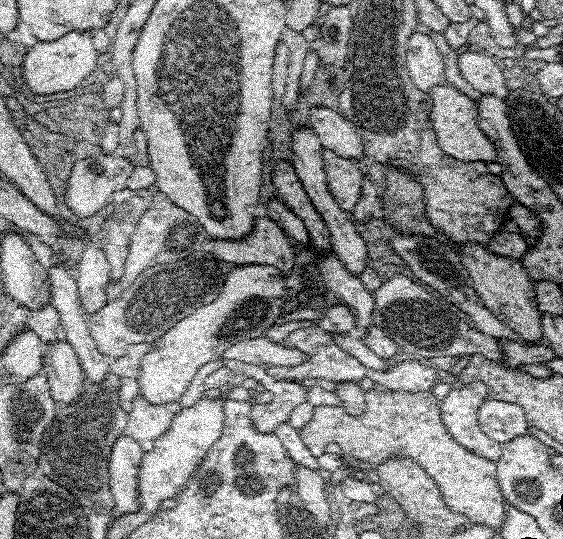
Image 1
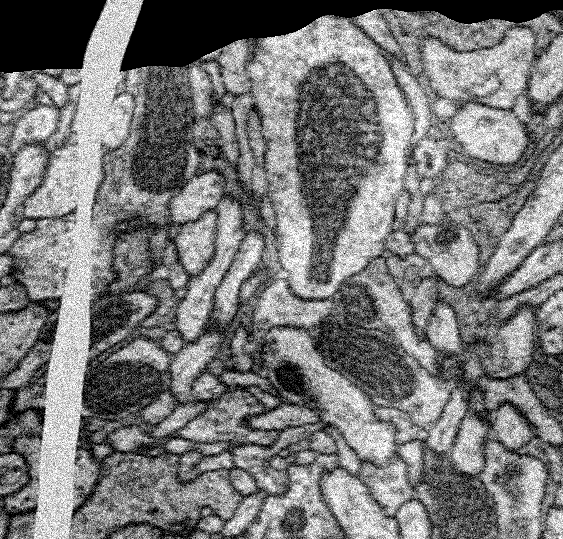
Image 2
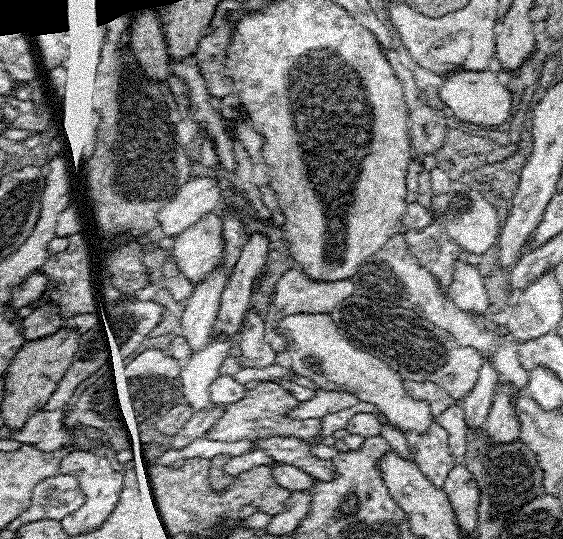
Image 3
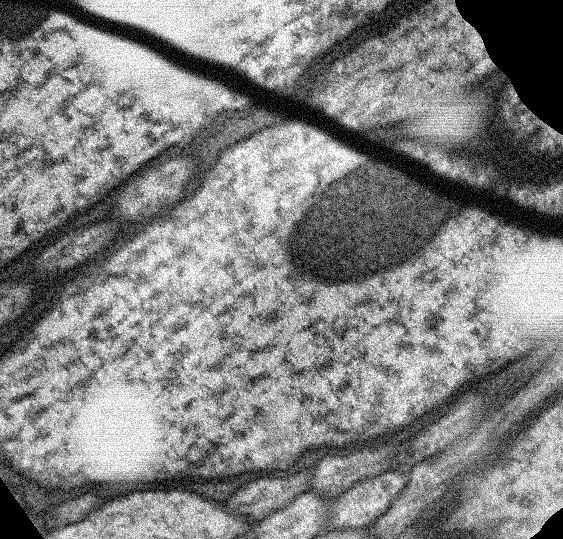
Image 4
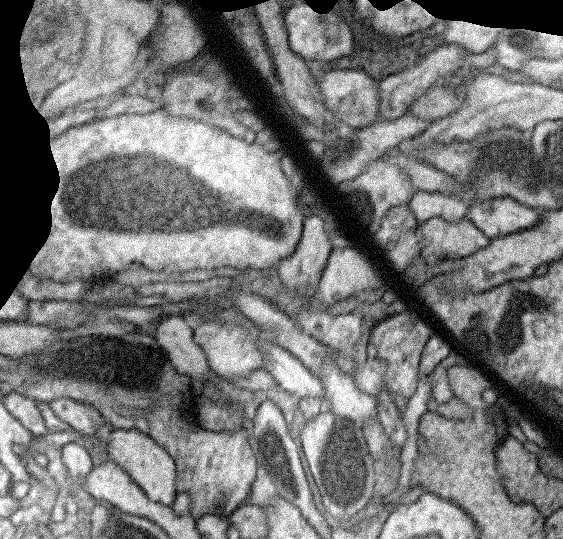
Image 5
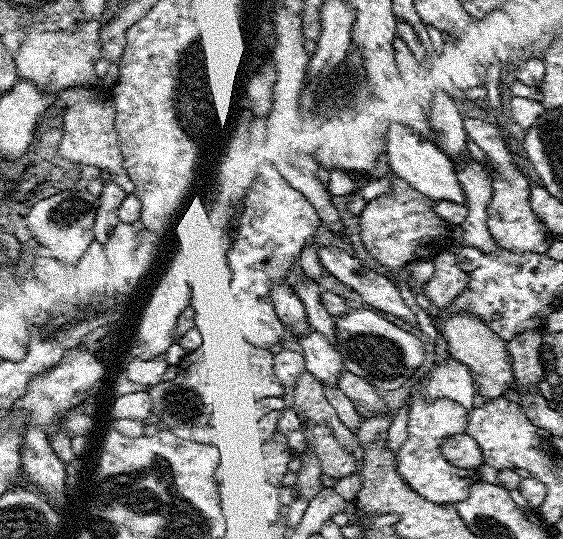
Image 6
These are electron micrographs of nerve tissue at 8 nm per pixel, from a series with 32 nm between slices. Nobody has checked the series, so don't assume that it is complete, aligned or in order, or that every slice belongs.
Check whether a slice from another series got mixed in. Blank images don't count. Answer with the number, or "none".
4

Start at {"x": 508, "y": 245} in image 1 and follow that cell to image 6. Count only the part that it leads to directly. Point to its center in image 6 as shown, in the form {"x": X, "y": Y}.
{"x": 448, "y": 282}

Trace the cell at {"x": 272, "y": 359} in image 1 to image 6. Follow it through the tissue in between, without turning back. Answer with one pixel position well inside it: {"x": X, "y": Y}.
{"x": 149, "y": 372}

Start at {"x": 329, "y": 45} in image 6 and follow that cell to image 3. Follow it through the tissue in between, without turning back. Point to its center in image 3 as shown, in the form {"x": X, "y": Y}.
{"x": 148, "y": 43}

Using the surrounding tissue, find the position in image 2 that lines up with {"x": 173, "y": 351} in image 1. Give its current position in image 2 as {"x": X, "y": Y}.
{"x": 365, "y": 415}

